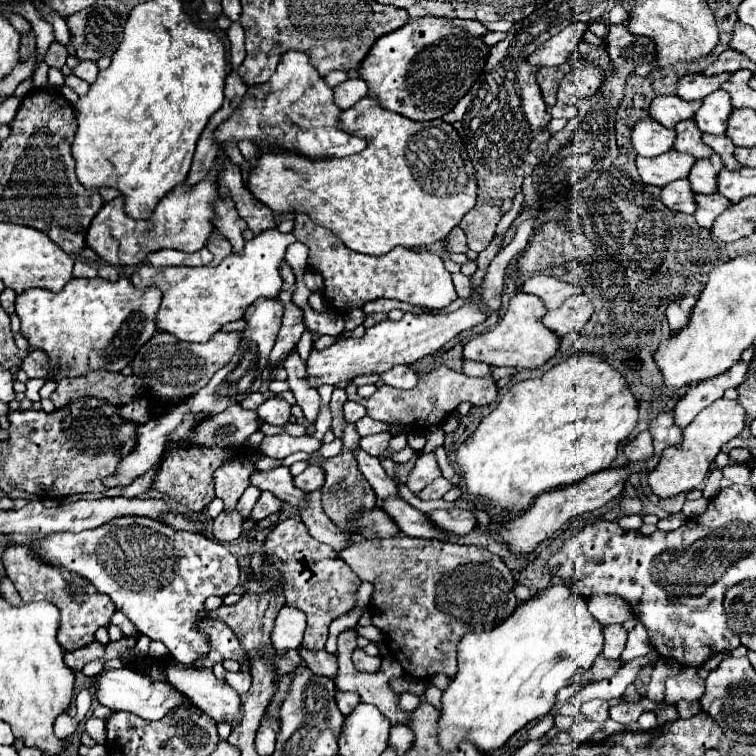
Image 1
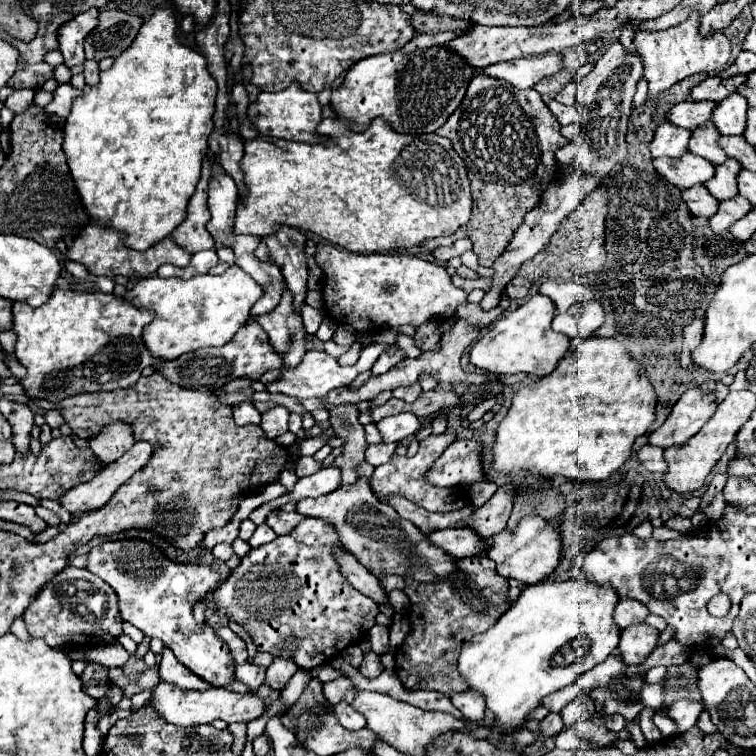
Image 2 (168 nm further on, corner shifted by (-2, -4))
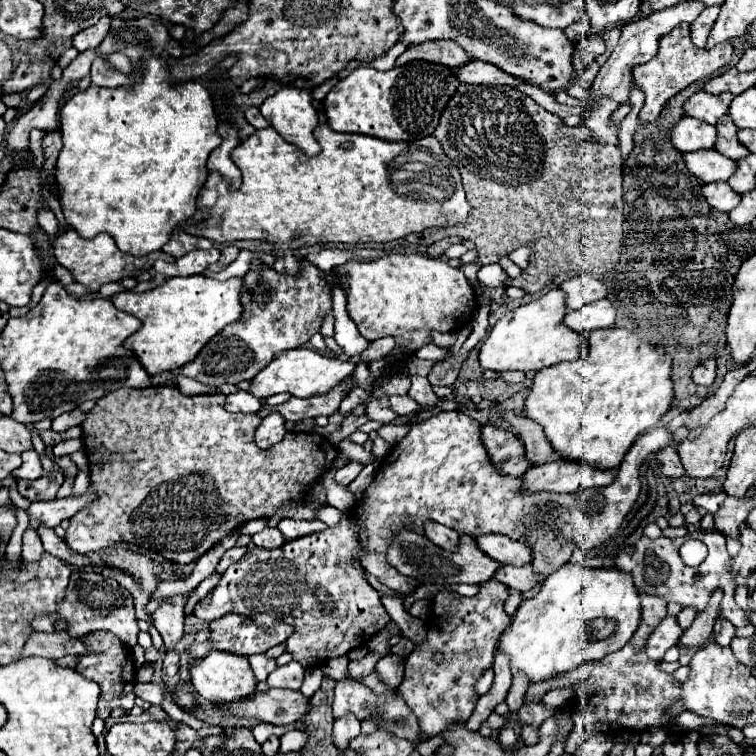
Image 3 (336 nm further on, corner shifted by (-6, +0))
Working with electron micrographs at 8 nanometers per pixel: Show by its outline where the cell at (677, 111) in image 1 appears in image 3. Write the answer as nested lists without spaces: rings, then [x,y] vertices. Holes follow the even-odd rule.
[[[699,91],[695,95],[689,97],[689,101],[685,103],[685,115],[695,117],[695,119],[703,119],[709,125],[715,125],[729,109],[733,101],[731,93],[721,93],[721,95],[711,95],[707,91]]]

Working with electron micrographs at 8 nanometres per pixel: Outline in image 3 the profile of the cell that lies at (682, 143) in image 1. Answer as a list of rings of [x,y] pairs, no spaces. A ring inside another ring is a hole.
[[[723,115],[723,119],[719,119],[717,123],[717,131],[719,131],[719,137],[715,141],[715,149],[735,161],[739,159],[745,159],[749,155],[749,149],[737,139],[737,127],[733,123],[733,119],[729,115]]]

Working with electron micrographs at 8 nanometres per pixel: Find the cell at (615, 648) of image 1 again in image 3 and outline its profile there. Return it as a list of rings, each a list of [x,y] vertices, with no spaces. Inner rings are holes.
[[[667,615],[663,619],[663,623],[655,629],[655,633],[651,635],[651,639],[647,641],[647,655],[655,661],[661,661],[665,651],[675,647],[679,643],[683,635],[683,629],[679,627],[677,619],[673,615]]]

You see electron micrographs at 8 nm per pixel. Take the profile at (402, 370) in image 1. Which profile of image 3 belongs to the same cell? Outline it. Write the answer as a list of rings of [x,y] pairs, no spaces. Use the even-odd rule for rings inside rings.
[[[411,377],[411,389],[409,389],[409,397],[413,397],[421,407],[433,407],[441,401],[441,397],[437,397],[431,389],[431,383],[427,381],[427,377]]]

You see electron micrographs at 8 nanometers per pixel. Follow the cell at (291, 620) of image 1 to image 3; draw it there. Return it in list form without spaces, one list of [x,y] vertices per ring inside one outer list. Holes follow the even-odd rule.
[[[289,663],[271,671],[267,683],[269,687],[279,687],[279,689],[299,689],[303,683],[303,675],[305,669],[299,663]]]

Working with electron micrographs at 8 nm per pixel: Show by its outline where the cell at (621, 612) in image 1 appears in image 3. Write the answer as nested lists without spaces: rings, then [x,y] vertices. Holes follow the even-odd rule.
[[[647,595],[647,601],[643,601],[641,621],[651,625],[651,627],[657,627],[665,615],[667,615],[667,603],[663,599],[659,599],[659,597]]]

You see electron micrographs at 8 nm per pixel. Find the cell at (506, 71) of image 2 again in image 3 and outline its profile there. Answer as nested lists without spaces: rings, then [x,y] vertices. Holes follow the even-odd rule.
[[[471,61],[461,65],[455,71],[455,77],[461,83],[483,83],[483,85],[519,85],[523,81],[505,75],[505,71],[497,71],[495,65],[483,61]]]

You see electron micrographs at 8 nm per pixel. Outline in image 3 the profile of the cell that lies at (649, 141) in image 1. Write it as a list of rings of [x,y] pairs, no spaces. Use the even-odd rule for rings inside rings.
[[[683,117],[671,129],[671,141],[675,149],[683,153],[697,149],[711,149],[715,145],[715,139],[717,139],[717,129],[693,117]]]

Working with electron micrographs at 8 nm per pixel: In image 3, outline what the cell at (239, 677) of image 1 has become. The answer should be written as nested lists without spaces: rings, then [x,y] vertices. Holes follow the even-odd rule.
[[[251,655],[249,663],[251,663],[251,669],[253,669],[257,681],[265,681],[267,675],[277,667],[275,659],[269,659],[267,655]]]

